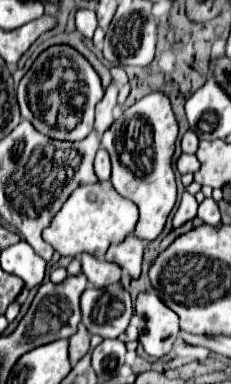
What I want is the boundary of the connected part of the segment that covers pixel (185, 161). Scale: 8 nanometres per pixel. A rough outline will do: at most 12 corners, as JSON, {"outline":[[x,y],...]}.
{"outline":[[181,154],[177,160],[179,174],[199,170],[197,156]]}

